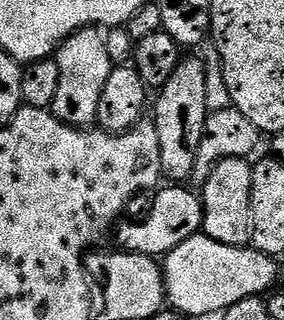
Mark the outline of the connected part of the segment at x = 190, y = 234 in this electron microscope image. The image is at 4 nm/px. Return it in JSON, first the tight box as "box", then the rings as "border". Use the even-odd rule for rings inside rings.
{"box":[114,186,204,258],"border":[[[167,186],[161,187],[151,197],[152,209],[148,217],[141,224],[121,223],[115,229],[114,237],[121,249],[126,252],[140,252],[143,256],[154,256],[163,258],[174,251],[186,238],[194,238],[201,235],[204,227],[204,201],[199,195],[196,196],[188,186]],[[156,196],[156,197],[155,197]],[[124,224],[124,225],[123,225]]]}

